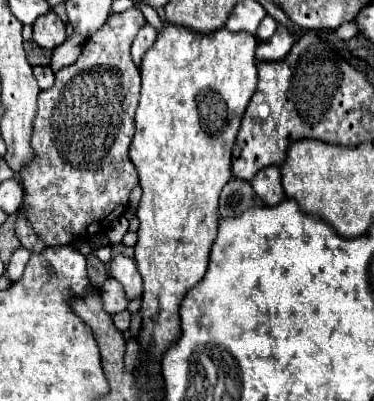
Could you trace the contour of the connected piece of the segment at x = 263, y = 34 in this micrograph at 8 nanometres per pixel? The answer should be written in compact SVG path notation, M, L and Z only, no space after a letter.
M265 16L263 18L263 24L259 24L255 36L263 42L263 40L269 40L273 34L275 34L275 28L277 28L277 20L273 20L271 16Z

